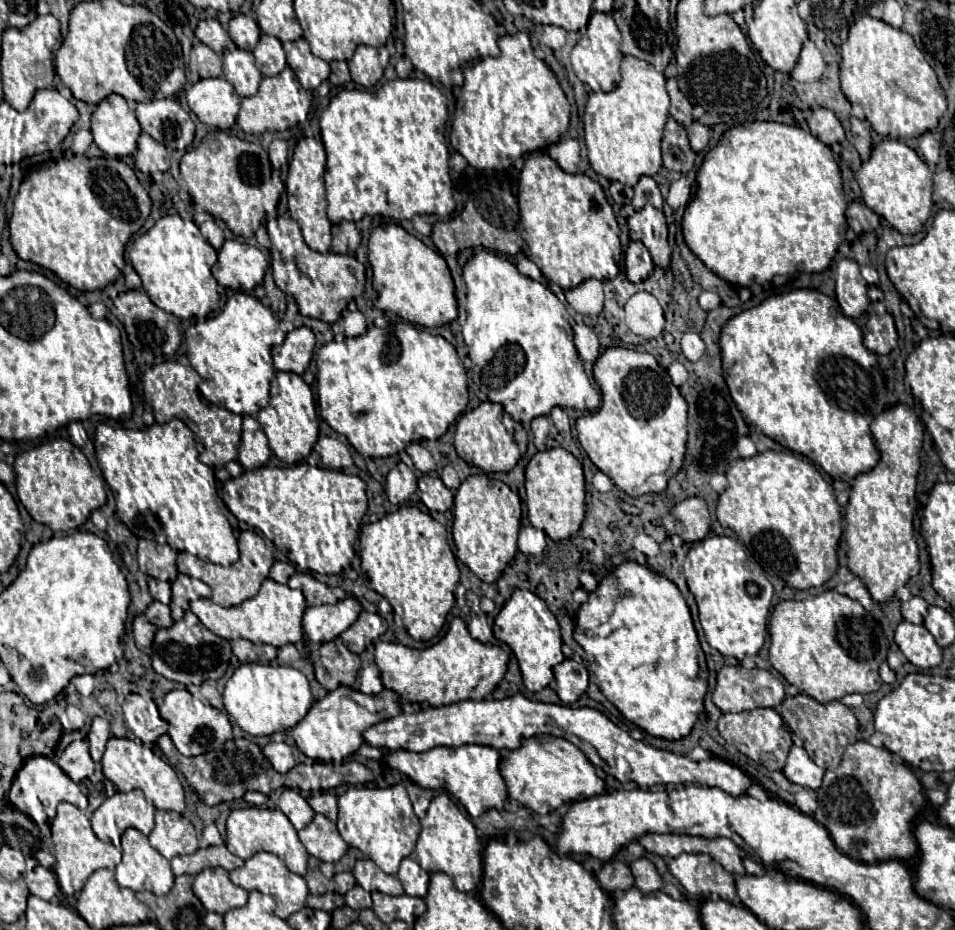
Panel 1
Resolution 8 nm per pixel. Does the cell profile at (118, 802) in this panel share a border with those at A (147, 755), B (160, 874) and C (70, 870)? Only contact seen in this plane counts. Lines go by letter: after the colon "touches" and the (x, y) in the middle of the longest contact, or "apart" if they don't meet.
A: touches (143, 795)
B: touches (135, 829)
C: touches (98, 837)

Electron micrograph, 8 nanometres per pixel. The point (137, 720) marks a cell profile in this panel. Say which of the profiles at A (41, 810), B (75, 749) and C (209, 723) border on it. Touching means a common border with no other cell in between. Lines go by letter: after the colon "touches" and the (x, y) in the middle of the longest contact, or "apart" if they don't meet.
A: apart
B: apart
C: touches (163, 718)

